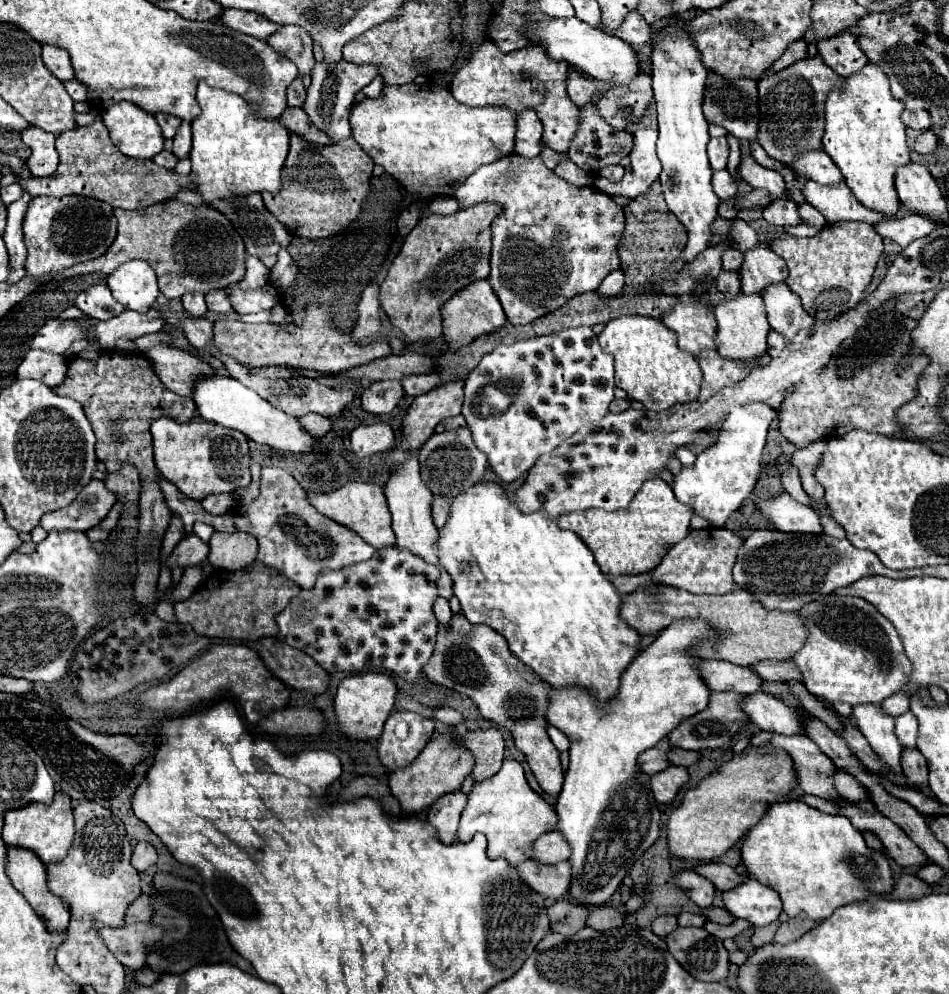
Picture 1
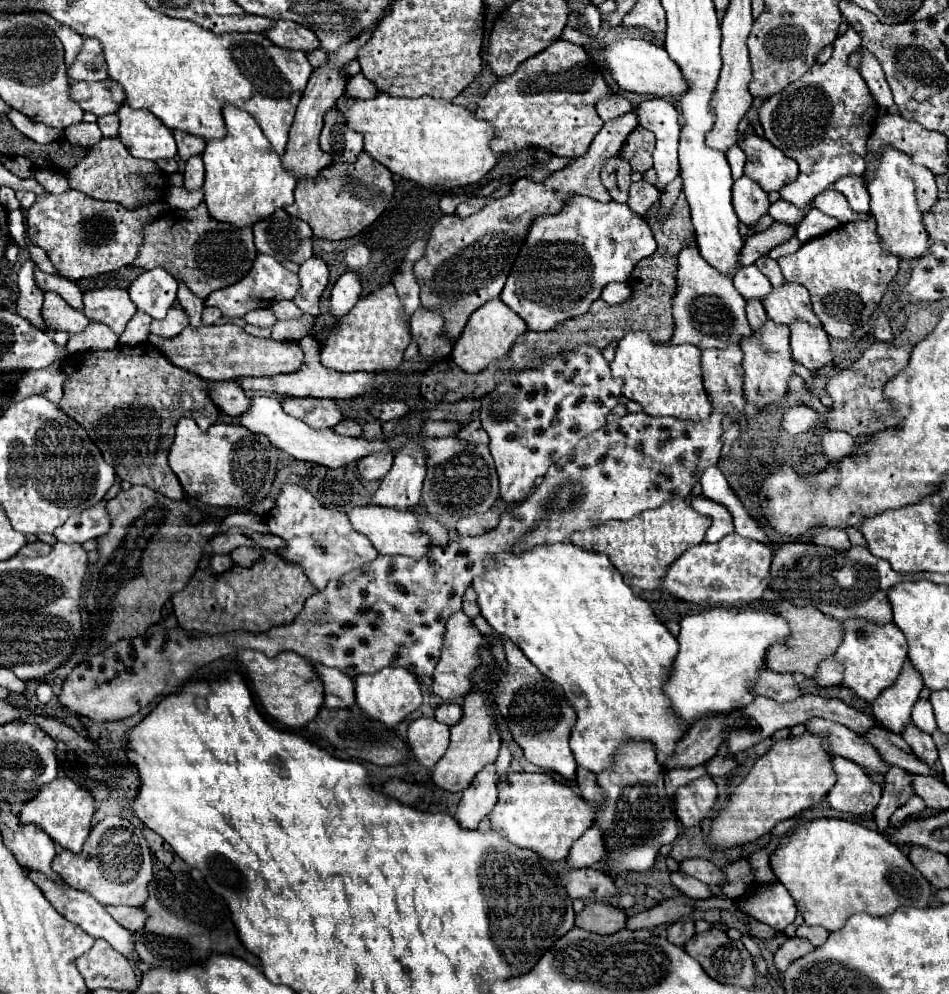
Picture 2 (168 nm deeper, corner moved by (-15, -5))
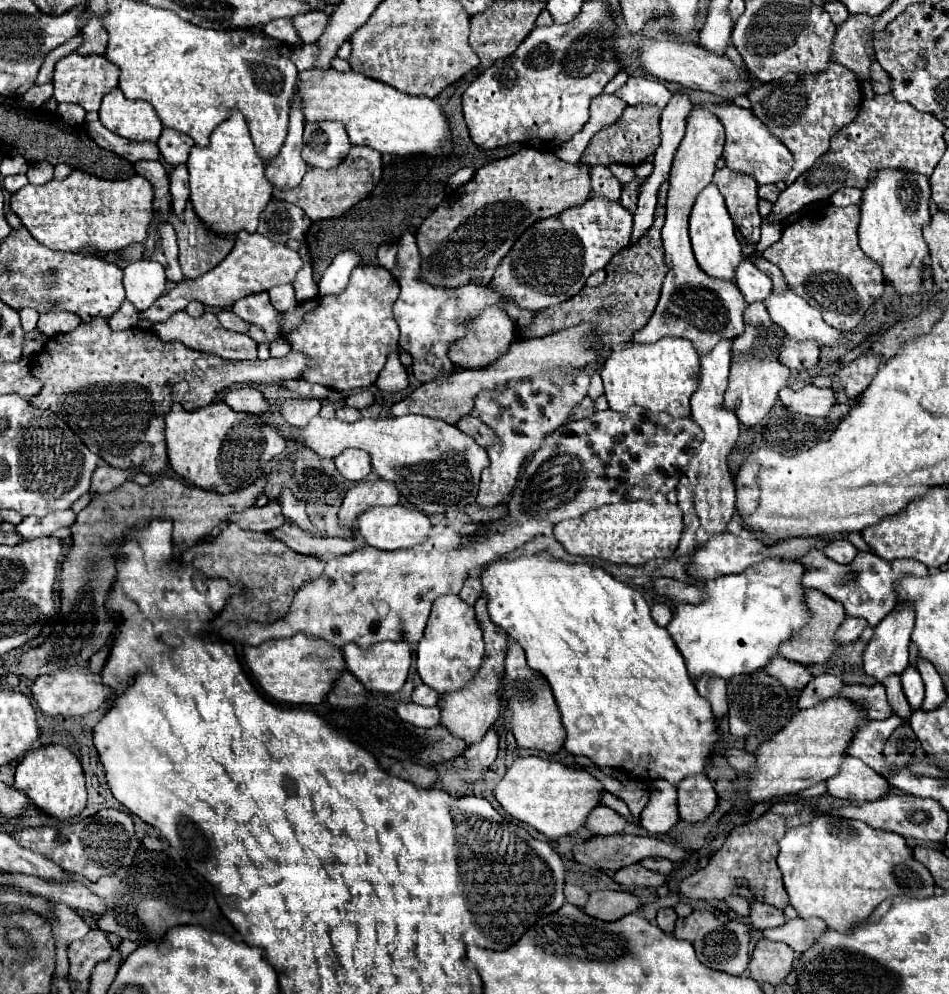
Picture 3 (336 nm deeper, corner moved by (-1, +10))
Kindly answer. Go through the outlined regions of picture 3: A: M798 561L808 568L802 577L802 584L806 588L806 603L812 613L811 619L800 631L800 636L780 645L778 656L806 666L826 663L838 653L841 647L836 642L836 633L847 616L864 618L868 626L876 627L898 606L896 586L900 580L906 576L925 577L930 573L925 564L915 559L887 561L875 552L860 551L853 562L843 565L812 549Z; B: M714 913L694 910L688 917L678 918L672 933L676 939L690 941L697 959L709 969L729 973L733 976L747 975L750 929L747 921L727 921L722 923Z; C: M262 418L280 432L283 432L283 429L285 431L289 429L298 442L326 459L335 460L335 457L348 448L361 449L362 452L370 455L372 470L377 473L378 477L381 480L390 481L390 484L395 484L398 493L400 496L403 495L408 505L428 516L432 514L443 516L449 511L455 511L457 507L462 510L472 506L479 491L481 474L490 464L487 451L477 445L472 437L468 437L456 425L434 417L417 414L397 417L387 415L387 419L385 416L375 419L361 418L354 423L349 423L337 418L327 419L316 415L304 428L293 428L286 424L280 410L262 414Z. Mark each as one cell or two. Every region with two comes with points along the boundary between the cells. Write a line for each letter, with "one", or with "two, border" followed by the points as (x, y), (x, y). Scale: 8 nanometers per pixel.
A: two, border (806, 588), (816, 588), (838, 600), (848, 615)
B: one
C: one

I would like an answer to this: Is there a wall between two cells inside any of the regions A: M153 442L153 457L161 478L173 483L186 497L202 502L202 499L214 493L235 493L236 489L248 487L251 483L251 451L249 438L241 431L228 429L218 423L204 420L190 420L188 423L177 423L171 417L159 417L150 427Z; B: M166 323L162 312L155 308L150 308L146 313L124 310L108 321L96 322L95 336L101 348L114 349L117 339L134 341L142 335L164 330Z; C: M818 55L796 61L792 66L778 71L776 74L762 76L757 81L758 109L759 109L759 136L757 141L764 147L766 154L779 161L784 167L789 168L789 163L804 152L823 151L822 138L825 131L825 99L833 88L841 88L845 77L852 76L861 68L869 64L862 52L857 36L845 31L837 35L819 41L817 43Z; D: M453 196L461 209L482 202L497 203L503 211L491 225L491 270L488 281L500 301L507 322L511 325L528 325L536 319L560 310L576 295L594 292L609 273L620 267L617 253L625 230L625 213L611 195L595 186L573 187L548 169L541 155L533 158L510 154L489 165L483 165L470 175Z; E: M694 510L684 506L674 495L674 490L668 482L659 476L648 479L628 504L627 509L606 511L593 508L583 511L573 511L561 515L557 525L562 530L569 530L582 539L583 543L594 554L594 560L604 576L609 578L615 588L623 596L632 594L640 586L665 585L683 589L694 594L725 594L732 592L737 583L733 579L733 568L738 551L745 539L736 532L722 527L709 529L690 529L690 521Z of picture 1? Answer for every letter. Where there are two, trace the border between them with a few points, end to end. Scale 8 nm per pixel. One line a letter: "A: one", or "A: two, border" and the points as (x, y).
A: one
B: one
C: two, border (819, 53), (819, 57), (829, 67), (844, 77)
D: one
E: two, border (690, 529), (650, 570), (608, 577)

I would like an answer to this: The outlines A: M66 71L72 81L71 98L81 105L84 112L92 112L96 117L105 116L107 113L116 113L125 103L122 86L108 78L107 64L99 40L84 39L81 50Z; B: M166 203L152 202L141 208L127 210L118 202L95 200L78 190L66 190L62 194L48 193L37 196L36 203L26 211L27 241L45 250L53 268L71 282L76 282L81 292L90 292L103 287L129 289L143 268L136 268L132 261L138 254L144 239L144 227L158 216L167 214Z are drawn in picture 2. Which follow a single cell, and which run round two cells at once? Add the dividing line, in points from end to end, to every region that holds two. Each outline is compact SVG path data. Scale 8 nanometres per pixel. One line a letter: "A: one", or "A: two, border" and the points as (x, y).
A: two, border (107, 78), (102, 80), (81, 80), (72, 83)
B: two, border (131, 265), (123, 265), (116, 270), (83, 277), (77, 281)

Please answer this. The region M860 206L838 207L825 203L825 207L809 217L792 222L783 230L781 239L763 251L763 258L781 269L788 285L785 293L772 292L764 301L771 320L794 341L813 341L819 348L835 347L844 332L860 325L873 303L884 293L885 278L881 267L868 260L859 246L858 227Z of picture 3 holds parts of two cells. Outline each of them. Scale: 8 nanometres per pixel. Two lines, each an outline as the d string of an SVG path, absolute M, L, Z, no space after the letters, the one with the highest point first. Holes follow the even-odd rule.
M825 203L825 207L809 217L792 222L783 230L781 239L763 251L763 258L781 269L788 290L802 297L809 305L820 310L823 319L839 332L848 332L857 328L860 321L873 303L884 293L885 278L881 267L868 260L859 246L858 227L860 224L860 206L838 207Z
M793 291L772 292L764 301L771 320L794 341L813 341L819 348L838 345L842 332L828 325L820 310L809 305Z

